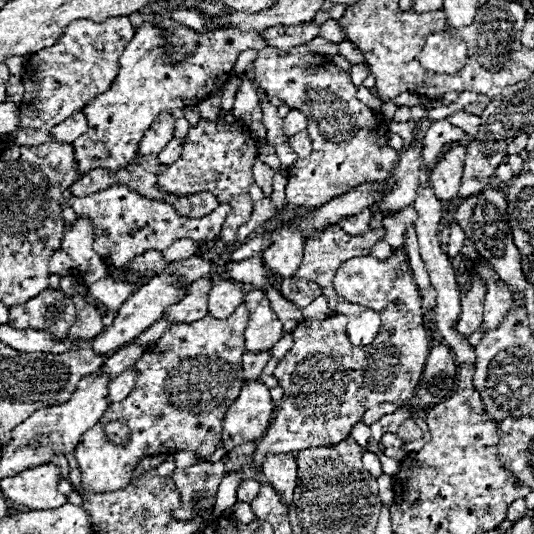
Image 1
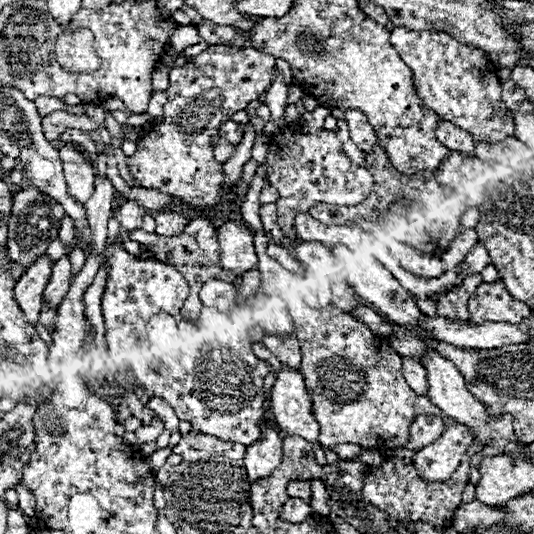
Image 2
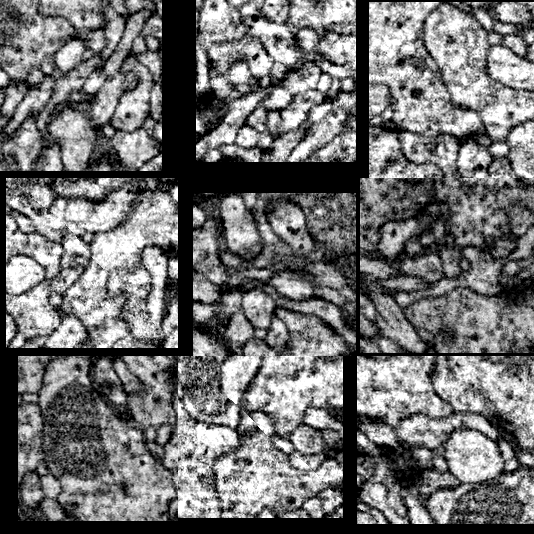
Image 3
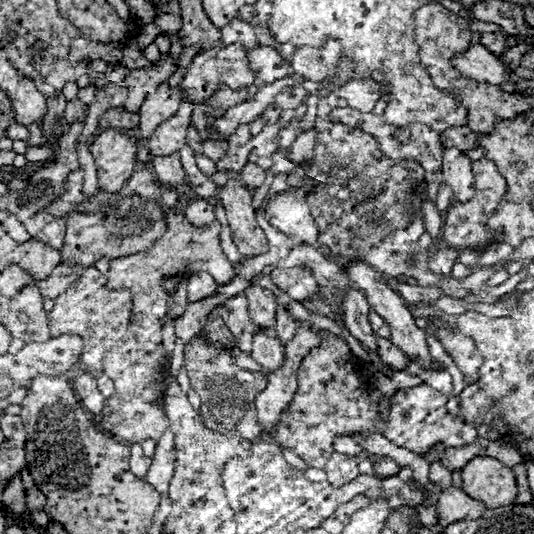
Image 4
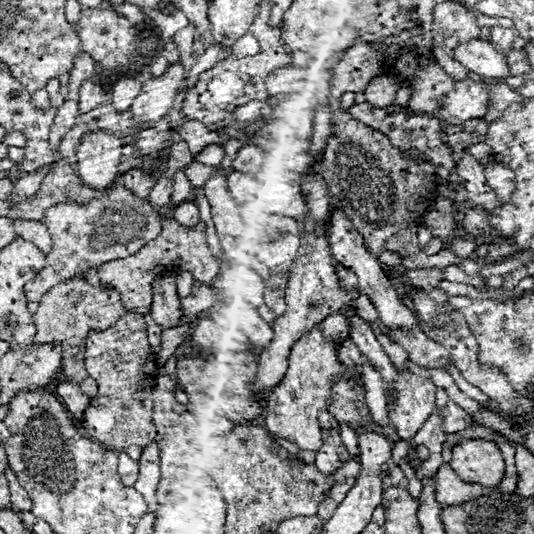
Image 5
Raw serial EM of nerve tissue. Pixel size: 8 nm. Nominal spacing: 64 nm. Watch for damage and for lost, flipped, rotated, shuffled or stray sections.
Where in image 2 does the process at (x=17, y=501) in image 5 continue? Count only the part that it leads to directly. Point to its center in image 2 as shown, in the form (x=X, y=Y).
(x=27, y=501)

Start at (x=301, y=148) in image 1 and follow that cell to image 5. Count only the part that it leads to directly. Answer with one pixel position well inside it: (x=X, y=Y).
(x=241, y=185)

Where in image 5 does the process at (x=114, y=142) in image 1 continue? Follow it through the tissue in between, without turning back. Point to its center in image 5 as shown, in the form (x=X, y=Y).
(x=394, y=14)

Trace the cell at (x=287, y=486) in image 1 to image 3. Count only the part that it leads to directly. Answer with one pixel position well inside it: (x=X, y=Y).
(x=239, y=371)

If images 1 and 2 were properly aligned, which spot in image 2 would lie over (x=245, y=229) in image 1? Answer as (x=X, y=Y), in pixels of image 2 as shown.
(x=278, y=234)

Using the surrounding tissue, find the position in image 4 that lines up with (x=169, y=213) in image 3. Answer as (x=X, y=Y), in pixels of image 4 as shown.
(x=185, y=237)

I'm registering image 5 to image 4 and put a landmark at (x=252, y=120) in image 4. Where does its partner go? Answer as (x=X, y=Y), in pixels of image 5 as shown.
(x=265, y=138)

